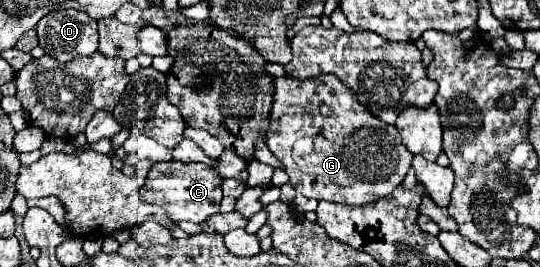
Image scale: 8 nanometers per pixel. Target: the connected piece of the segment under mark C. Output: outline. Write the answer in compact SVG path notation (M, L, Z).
M157 162L151 166L147 182L143 184L143 188L139 190L141 200L149 202L149 204L159 204L159 206L173 206L173 220L175 222L205 222L209 216L219 212L219 202L223 198L221 194L221 176L209 168L207 164L199 164L199 162Z

